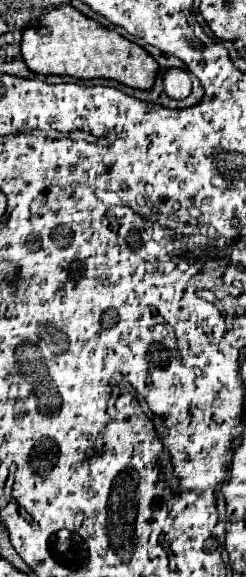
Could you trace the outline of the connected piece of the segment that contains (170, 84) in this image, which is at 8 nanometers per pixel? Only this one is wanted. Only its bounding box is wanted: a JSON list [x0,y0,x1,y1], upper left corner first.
[163,68,191,98]

